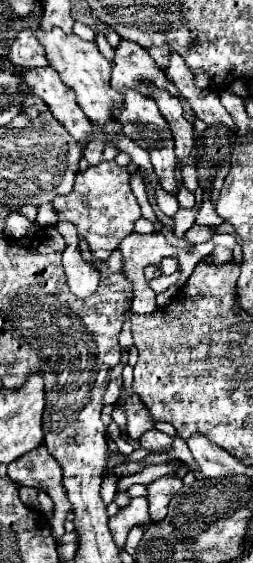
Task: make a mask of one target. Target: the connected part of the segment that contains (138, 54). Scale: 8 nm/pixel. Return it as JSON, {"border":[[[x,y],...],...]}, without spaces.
{"border":[[[124,39],[120,41],[120,45],[114,49],[112,67],[114,67],[114,75],[112,75],[112,79],[110,79],[110,85],[112,85],[116,91],[124,91],[124,89],[128,89],[128,87],[134,87],[134,89],[140,91],[142,95],[148,95],[148,89],[142,85],[142,81],[150,81],[150,83],[154,83],[156,87],[166,89],[166,91],[170,91],[170,95],[174,95],[174,97],[180,99],[180,95],[176,95],[176,87],[172,87],[172,83],[168,83],[168,79],[164,79],[162,69],[154,63],[154,59],[148,55],[148,51],[146,51],[144,47],[140,47],[140,45],[136,45],[136,43],[132,43],[132,41],[124,41]]]}

